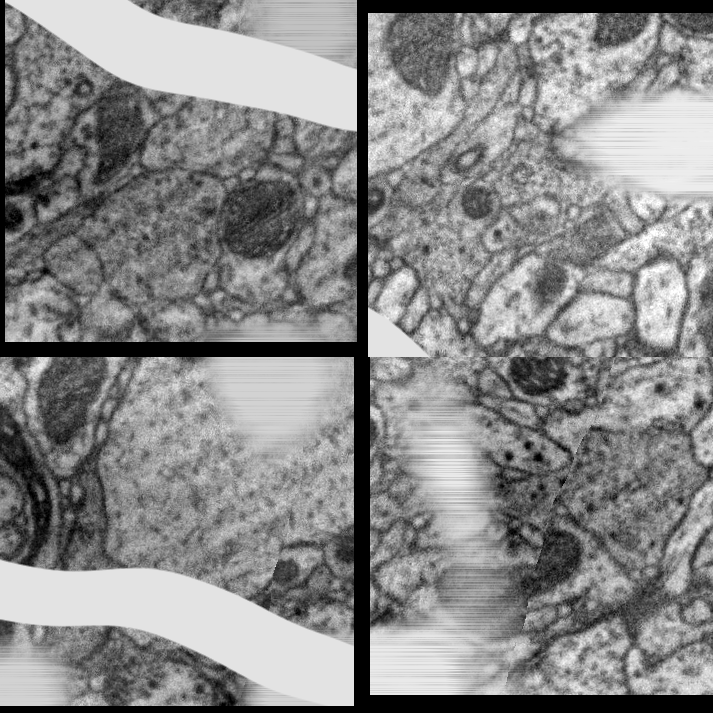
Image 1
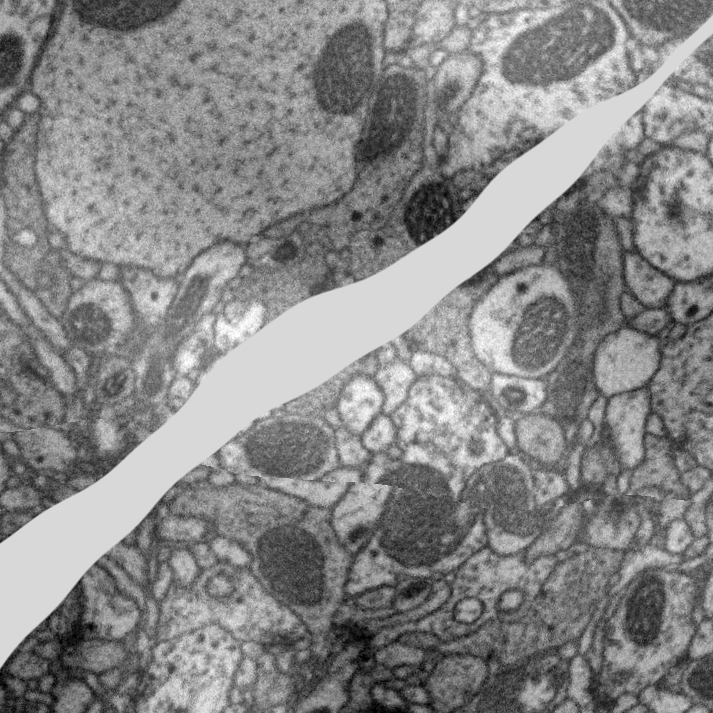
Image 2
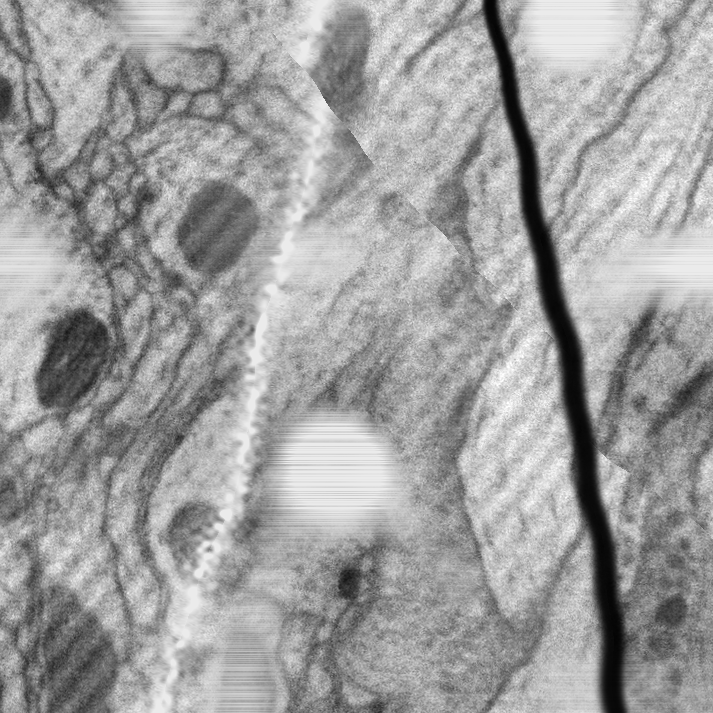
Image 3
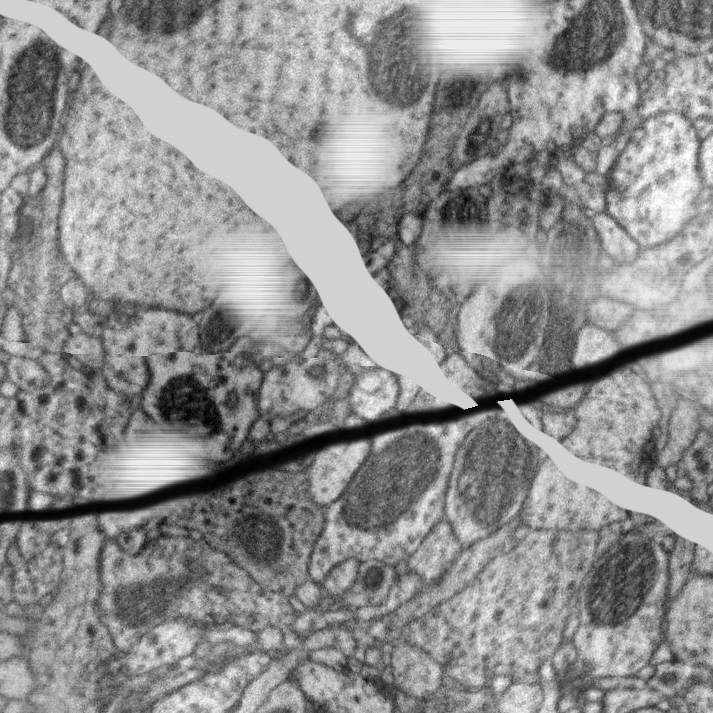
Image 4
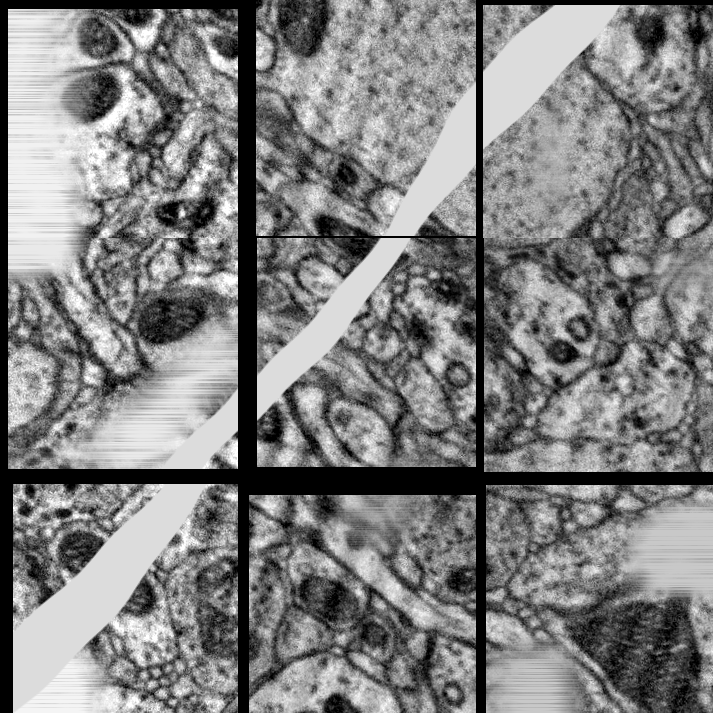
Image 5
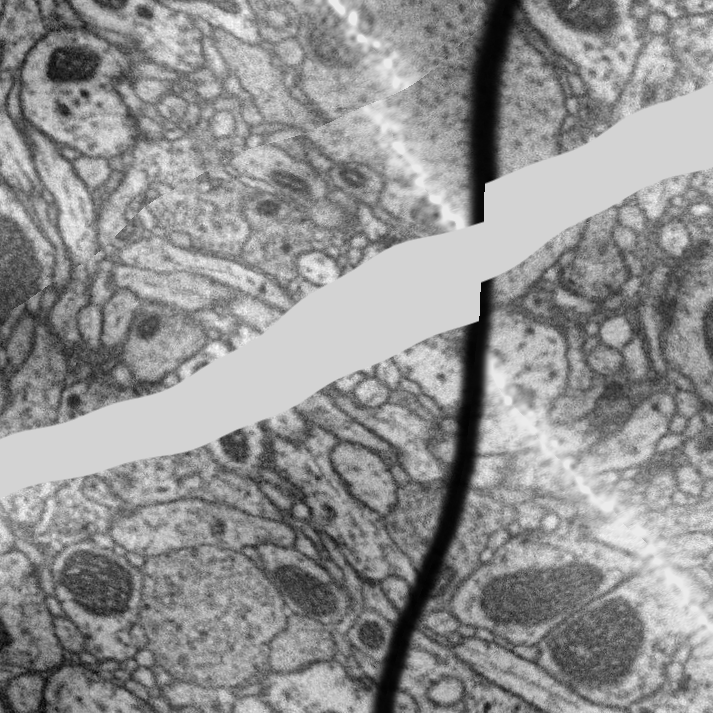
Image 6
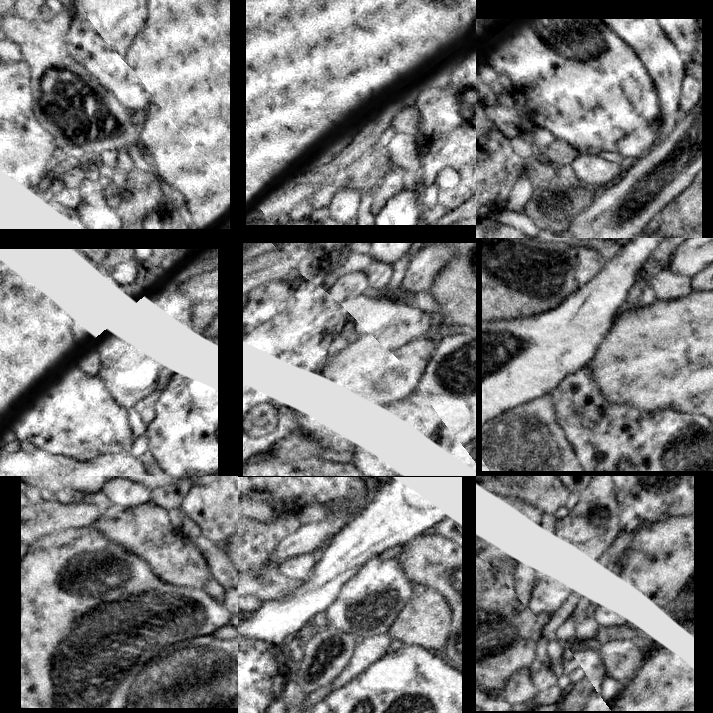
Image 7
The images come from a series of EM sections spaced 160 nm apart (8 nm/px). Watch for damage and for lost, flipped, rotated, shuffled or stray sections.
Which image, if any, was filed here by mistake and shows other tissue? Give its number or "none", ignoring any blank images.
3

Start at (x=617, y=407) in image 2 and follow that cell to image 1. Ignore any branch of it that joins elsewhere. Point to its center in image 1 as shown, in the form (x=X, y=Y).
(x=660, y=296)

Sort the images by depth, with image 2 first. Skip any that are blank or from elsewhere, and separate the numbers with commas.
2, 4, 1, 6, 5, 7

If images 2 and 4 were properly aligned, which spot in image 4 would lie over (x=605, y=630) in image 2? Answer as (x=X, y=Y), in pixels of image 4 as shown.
(x=570, y=624)

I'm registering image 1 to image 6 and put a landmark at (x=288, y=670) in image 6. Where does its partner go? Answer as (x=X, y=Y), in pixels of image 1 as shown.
(x=89, y=280)

